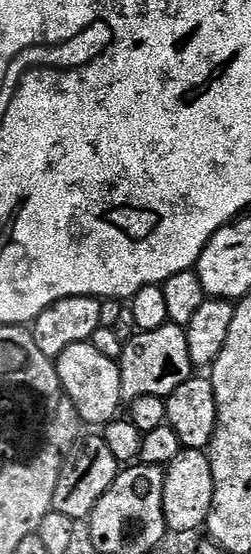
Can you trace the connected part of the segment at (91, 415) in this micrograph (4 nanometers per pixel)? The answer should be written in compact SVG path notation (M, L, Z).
M88 341L75 343L75 347L67 347L63 355L55 358L57 374L63 383L63 391L75 403L77 413L86 426L106 426L122 411L121 367L116 360L108 358L97 351Z

